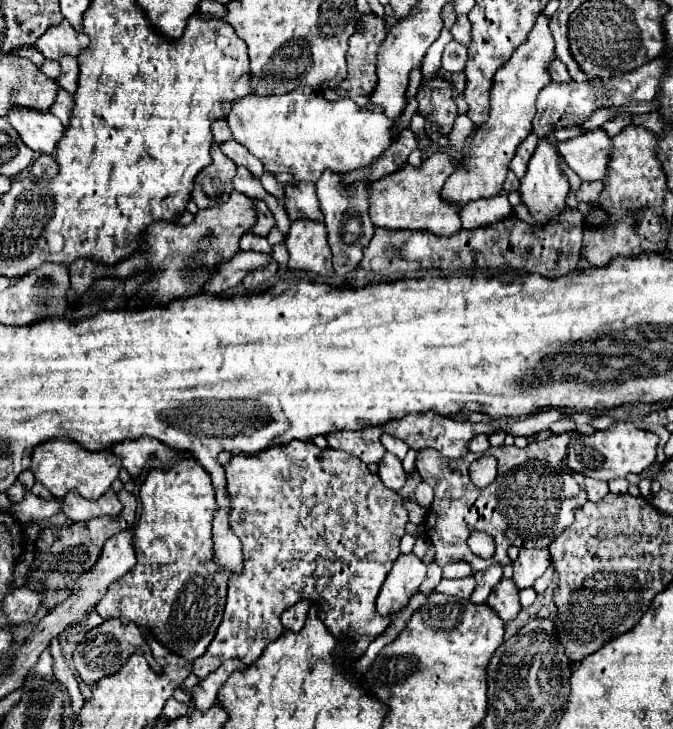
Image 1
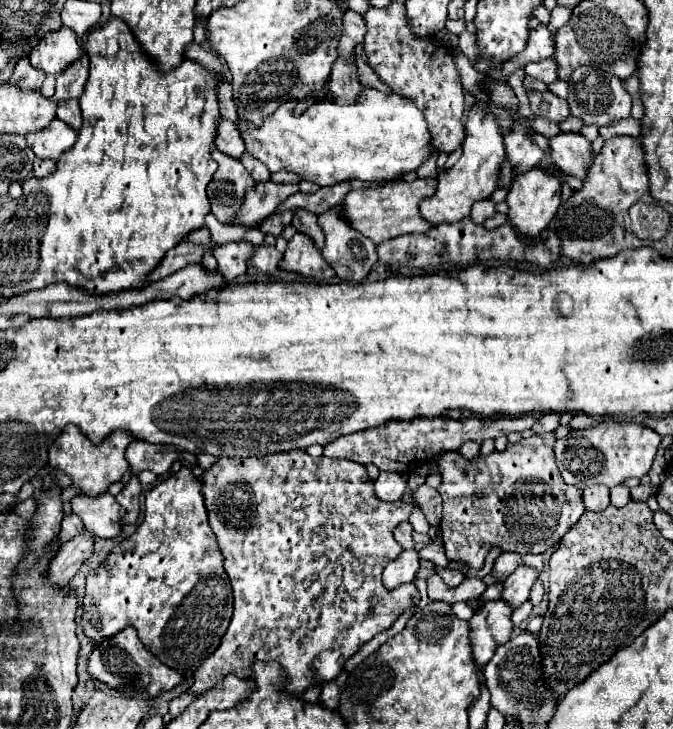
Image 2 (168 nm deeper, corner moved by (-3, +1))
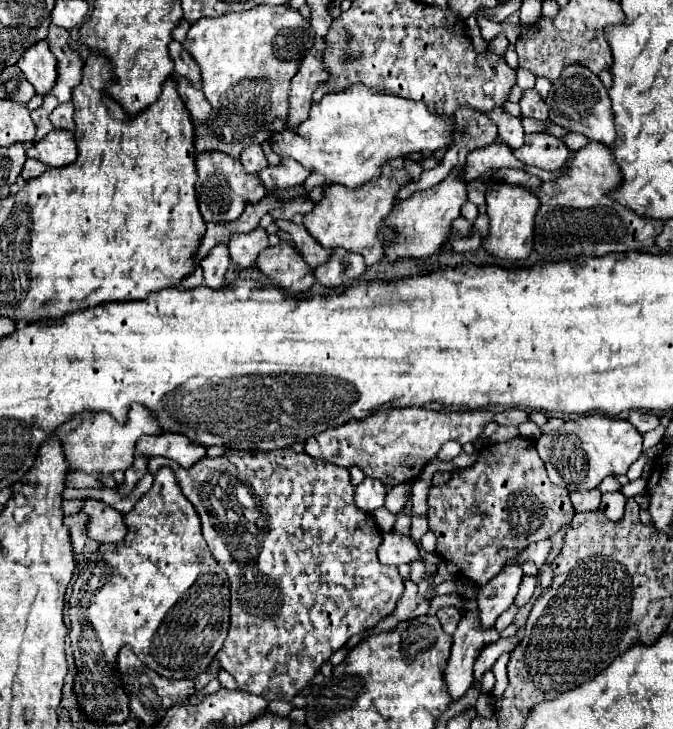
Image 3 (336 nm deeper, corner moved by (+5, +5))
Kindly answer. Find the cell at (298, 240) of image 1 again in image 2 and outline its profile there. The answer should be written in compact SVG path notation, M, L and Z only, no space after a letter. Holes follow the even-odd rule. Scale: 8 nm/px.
M296 232L294 238L288 240L288 248L284 258L280 260L280 268L288 272L298 272L302 276L310 276L316 280L328 280L334 276L332 266L324 262L322 252L316 250L316 244L306 234Z

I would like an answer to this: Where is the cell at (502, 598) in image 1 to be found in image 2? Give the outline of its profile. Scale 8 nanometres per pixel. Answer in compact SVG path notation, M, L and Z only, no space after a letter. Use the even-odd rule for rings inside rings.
M500 598L484 602L470 618L472 652L478 666L484 666L492 658L494 650L510 640L514 628L510 616L512 606Z

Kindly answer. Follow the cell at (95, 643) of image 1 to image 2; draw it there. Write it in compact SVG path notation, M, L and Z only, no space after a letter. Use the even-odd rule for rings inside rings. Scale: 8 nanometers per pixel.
M132 626L120 630L112 638L104 638L94 646L94 650L88 656L88 672L96 680L108 684L110 688L122 688L124 684L140 682L140 690L144 688L152 696L170 690L178 682L182 682L182 674L174 668L168 668L166 664L160 664L160 660L138 640L136 630Z

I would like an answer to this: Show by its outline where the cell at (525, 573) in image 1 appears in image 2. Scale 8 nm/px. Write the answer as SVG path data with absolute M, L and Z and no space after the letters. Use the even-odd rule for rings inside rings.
M518 566L506 580L504 580L504 592L502 592L502 598L512 606L512 608L518 608L528 596L530 596L530 590L534 586L534 582L538 580L540 572L532 566Z

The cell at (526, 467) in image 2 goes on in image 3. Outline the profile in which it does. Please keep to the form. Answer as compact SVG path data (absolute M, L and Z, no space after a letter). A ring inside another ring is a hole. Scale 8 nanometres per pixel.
M514 438L510 442L492 444L480 452L480 460L452 474L446 484L432 486L428 496L430 512L428 512L428 528L436 534L436 554L444 560L452 562L458 568L458 576L474 582L478 588L494 578L510 558L516 558L522 548L532 542L540 542L542 538L550 538L558 530L566 528L574 518L574 508L570 504L568 490L554 486L544 470L544 462L536 452L532 440Z

